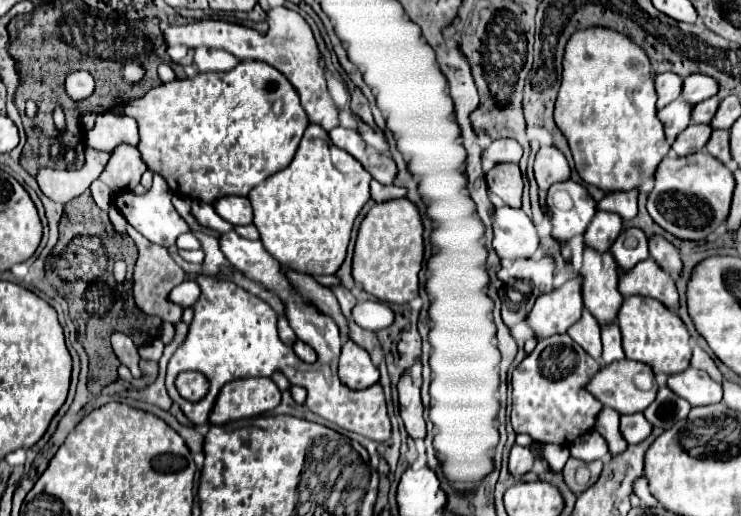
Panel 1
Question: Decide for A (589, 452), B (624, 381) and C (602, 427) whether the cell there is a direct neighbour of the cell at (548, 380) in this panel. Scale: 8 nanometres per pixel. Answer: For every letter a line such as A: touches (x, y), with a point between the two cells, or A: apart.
A: touches (580, 434)
B: touches (591, 393)
C: touches (596, 417)

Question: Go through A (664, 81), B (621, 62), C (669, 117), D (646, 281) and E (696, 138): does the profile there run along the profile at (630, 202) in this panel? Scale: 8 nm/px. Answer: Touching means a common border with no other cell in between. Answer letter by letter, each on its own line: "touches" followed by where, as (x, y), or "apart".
A: apart
B: touches (621, 189)
C: apart
D: apart
E: apart

